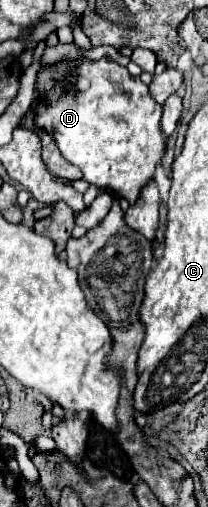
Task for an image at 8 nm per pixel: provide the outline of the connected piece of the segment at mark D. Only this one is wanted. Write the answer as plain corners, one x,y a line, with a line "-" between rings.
81,57
73,63
63,59
53,65
43,65
37,73
35,89
35,101
31,105
35,111
35,127
55,139
63,157
83,171
85,181
101,191
119,193
133,205
141,195
141,187
153,179
155,165
165,153
165,141
159,127
161,105
153,101
147,85
139,77
131,77
127,67
121,67
107,57
97,61

